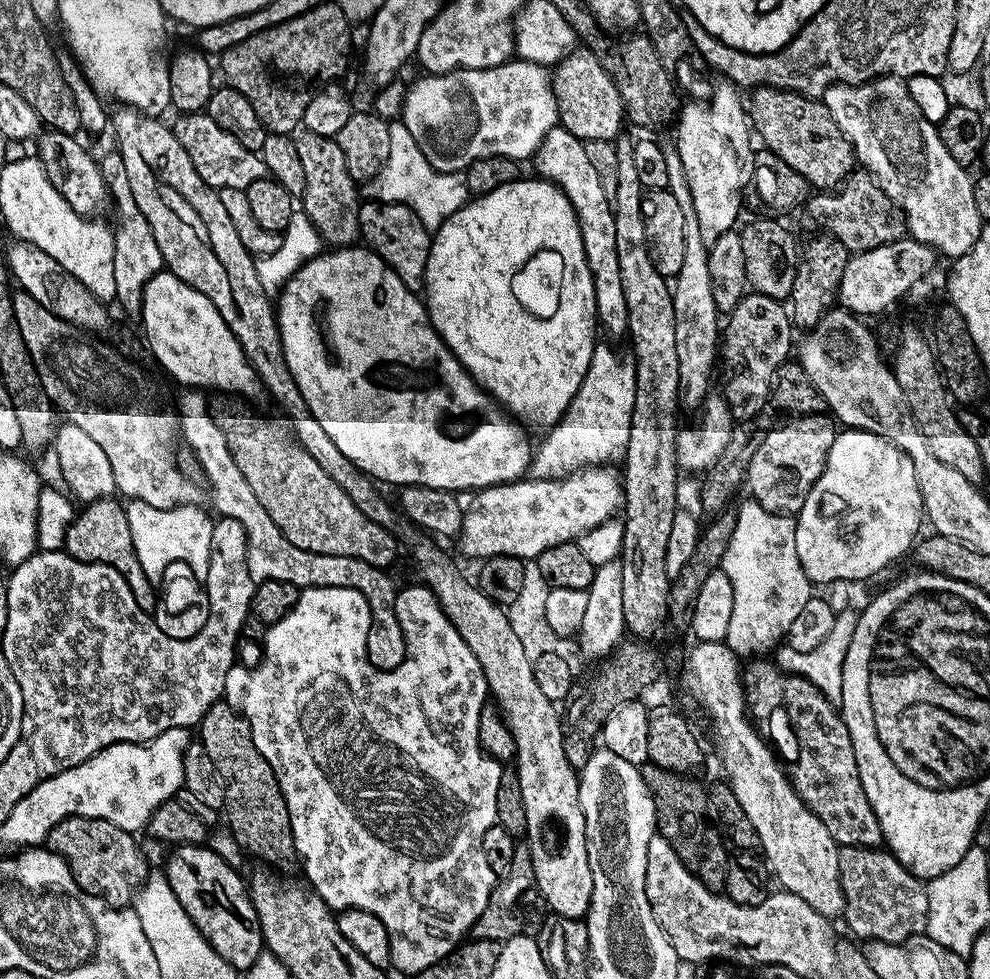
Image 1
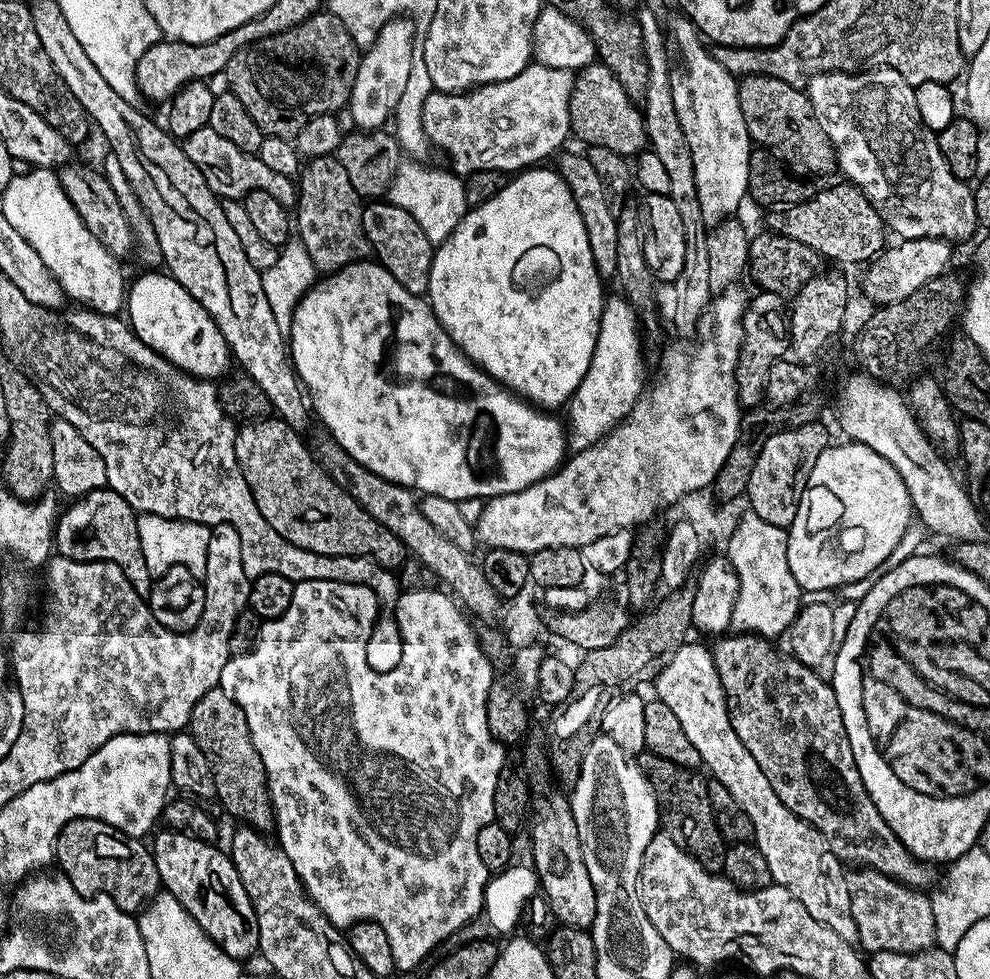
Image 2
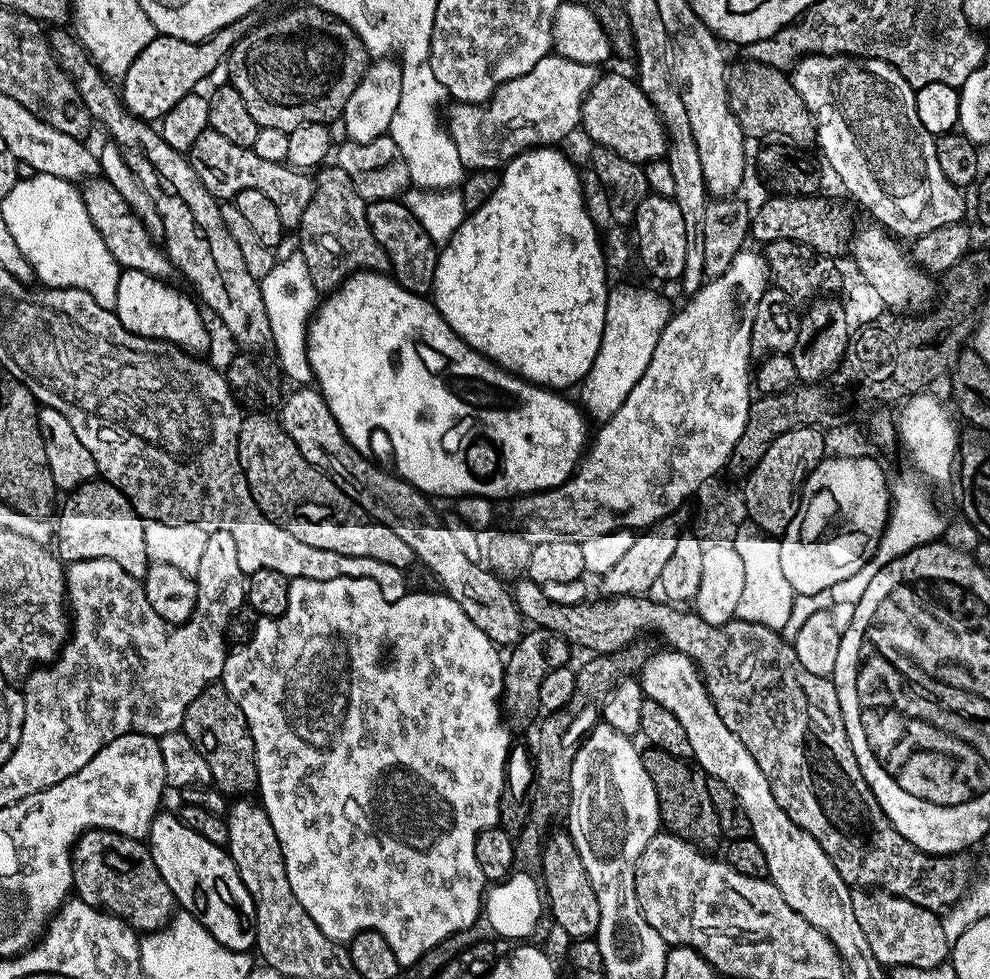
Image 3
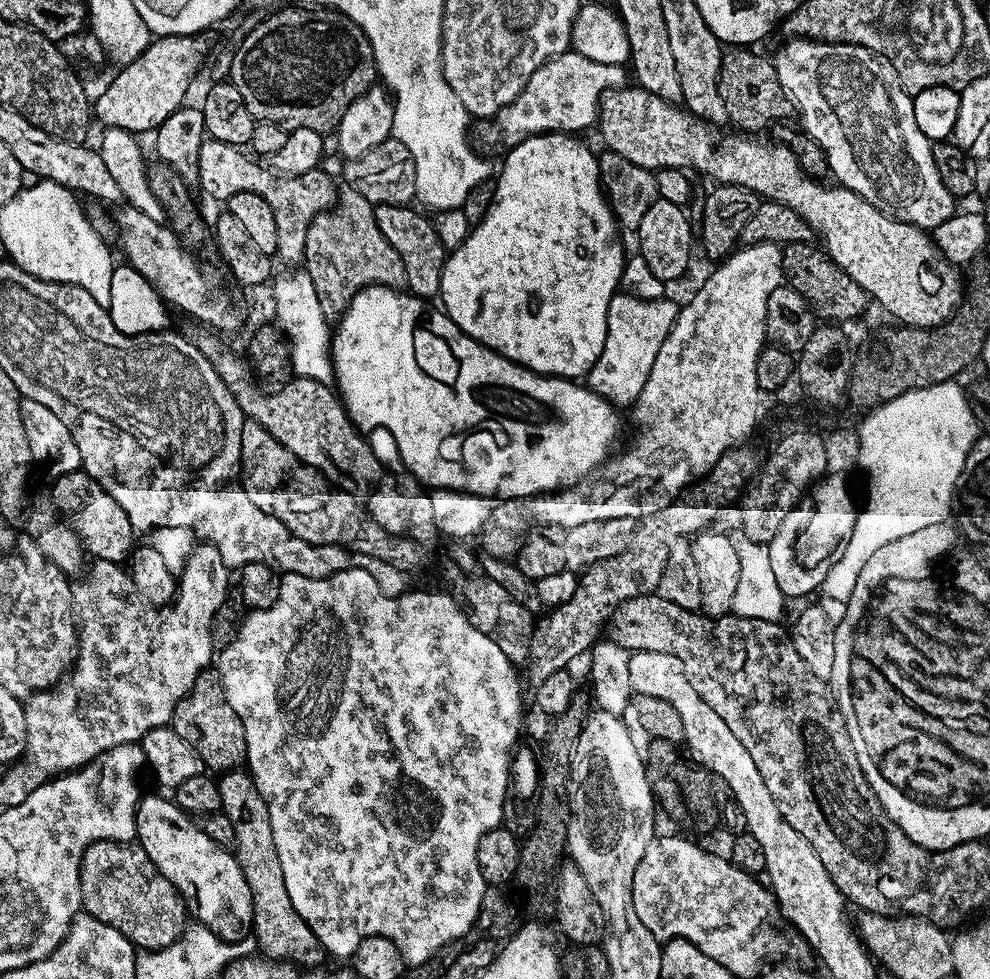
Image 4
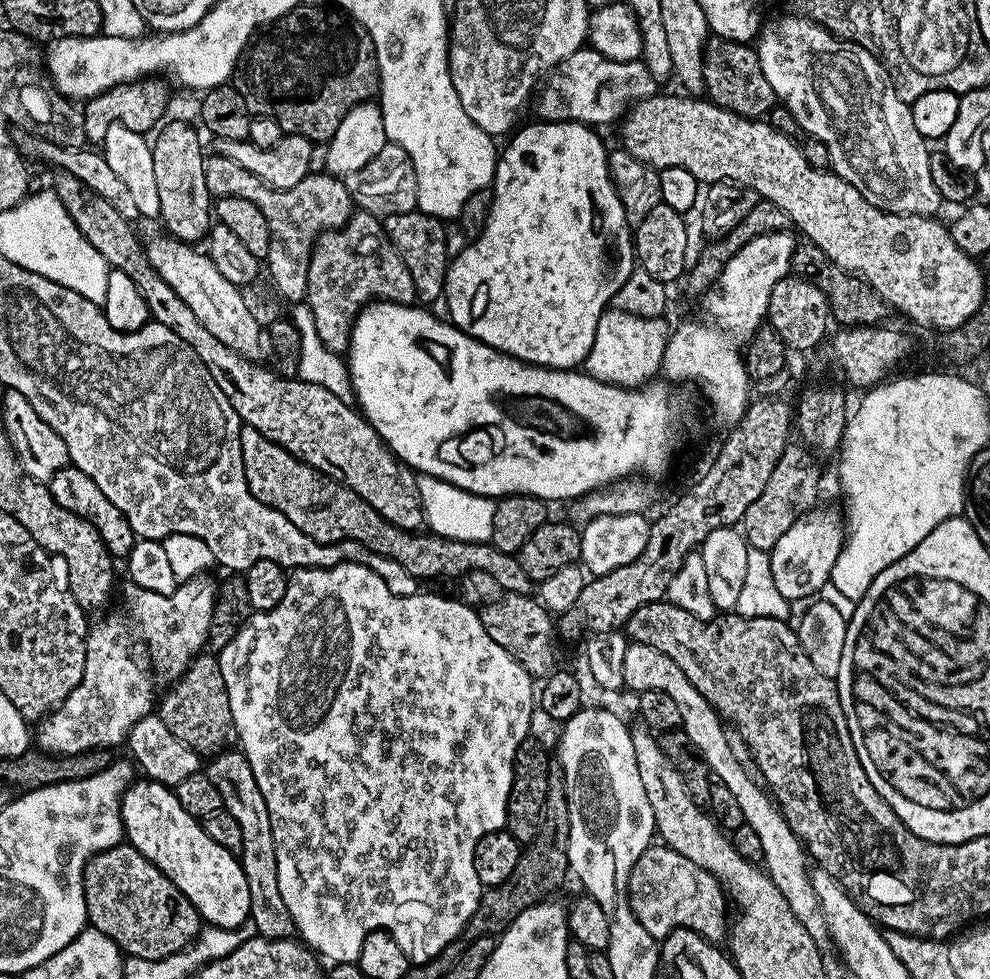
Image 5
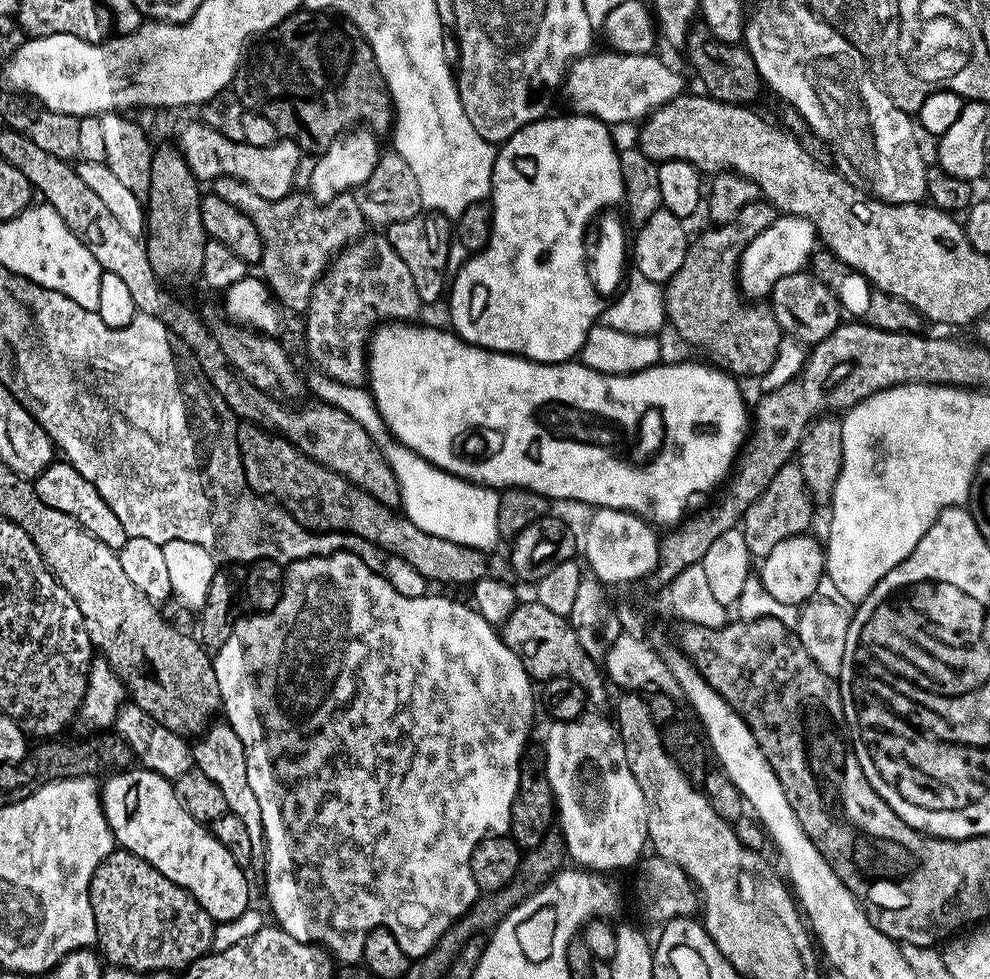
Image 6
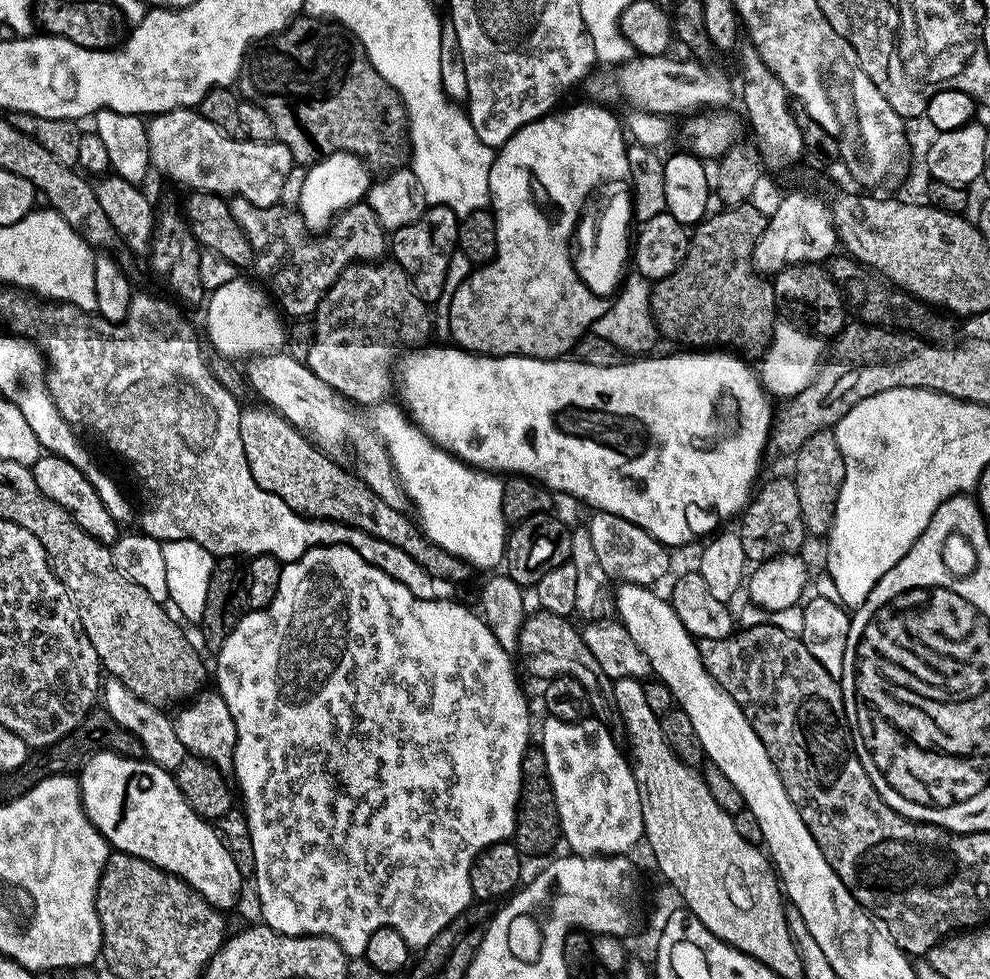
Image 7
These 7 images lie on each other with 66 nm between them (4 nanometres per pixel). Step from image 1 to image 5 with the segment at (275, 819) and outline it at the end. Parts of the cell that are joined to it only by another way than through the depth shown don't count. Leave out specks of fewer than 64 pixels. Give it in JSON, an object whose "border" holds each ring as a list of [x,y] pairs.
{"border":[[[212,654],[197,656],[187,672],[171,687],[164,696],[164,705],[158,708],[159,718],[166,722],[170,734],[174,734],[174,738],[182,738],[186,746],[201,754],[215,754],[227,749],[231,740],[233,743],[234,729],[226,682],[222,682],[222,670],[217,657]]]}

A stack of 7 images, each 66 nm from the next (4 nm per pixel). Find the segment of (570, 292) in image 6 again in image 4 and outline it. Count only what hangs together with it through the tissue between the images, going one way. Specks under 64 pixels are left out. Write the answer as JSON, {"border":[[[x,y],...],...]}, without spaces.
{"border":[[[546,132],[543,136],[527,136],[521,144],[507,149],[504,169],[500,177],[494,180],[494,199],[488,212],[480,223],[469,231],[462,246],[451,249],[447,253],[442,282],[440,283],[439,303],[450,319],[470,338],[490,350],[502,354],[507,360],[520,364],[532,372],[540,372],[543,376],[563,376],[580,378],[594,366],[598,354],[606,340],[606,314],[610,306],[610,298],[617,295],[620,288],[620,276],[626,259],[626,251],[620,245],[621,233],[616,227],[616,218],[608,204],[608,197],[600,186],[600,161],[597,153],[591,152],[575,135],[566,132]]]}

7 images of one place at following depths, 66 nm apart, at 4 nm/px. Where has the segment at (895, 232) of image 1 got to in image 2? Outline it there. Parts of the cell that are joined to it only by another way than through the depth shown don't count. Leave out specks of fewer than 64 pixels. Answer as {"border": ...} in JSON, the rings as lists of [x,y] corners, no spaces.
{"border":[[[851,182],[836,184],[833,188],[821,187],[814,198],[801,204],[777,207],[768,216],[767,227],[782,236],[794,238],[810,246],[825,261],[837,260],[840,266],[860,266],[884,252],[883,216],[866,198],[861,188]]]}

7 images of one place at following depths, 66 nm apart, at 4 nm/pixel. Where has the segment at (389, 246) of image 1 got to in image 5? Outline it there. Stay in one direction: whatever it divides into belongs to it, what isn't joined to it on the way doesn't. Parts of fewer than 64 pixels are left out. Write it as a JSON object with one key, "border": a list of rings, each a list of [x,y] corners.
{"border":[[[417,210],[406,214],[385,216],[382,223],[384,233],[390,238],[394,250],[398,250],[402,262],[406,262],[406,270],[410,270],[416,300],[421,305],[432,306],[435,300],[439,301],[444,295],[444,279],[450,263],[446,250],[448,228],[445,221],[439,220],[436,216],[427,216],[425,212]]]}

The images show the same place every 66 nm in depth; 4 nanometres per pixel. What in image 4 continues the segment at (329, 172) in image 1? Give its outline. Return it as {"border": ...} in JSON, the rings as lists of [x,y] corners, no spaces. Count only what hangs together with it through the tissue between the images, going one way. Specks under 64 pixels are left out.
{"border":[[[344,186],[339,189],[336,203],[327,212],[318,213],[306,230],[306,246],[302,268],[314,282],[322,312],[328,318],[344,315],[348,304],[363,288],[381,284],[399,289],[404,284],[406,270],[398,250],[386,242],[382,230],[378,230],[376,210],[358,190]]]}

